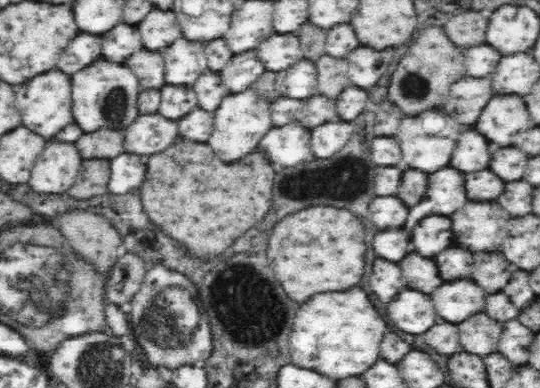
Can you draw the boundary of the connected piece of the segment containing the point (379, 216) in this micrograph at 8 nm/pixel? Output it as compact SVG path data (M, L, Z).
M375 197L369 203L369 219L379 229L403 227L409 215L409 207L399 197Z

